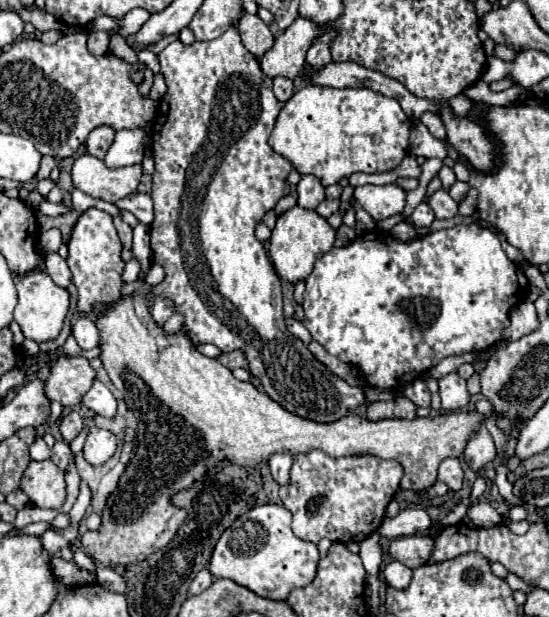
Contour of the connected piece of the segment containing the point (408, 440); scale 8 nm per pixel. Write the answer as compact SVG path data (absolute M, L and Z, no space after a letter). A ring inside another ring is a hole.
M122 297L98 317L96 327L100 329L100 359L110 375L110 381L138 419L136 451L128 461L116 491L106 499L102 527L98 531L86 531L80 537L84 551L94 561L100 561L104 565L132 565L152 557L156 551L166 547L188 517L186 509L172 505L172 495L190 489L194 483L206 479L208 471L216 469L224 461L240 467L256 467L258 463L268 461L274 453L290 453L294 457L312 449L320 449L334 459L348 455L380 455L382 459L396 459L404 467L402 489L420 491L436 481L438 465L446 457L462 455L470 437L484 423L484 415L478 411L452 411L436 417L416 417L410 421L368 421L358 417L356 413L350 413L332 423L316 423L312 419L298 417L272 401L266 393L258 391L252 383L238 381L222 363L198 353L194 349L194 343L184 333L166 337L164 331L154 323L150 305L144 297Z

